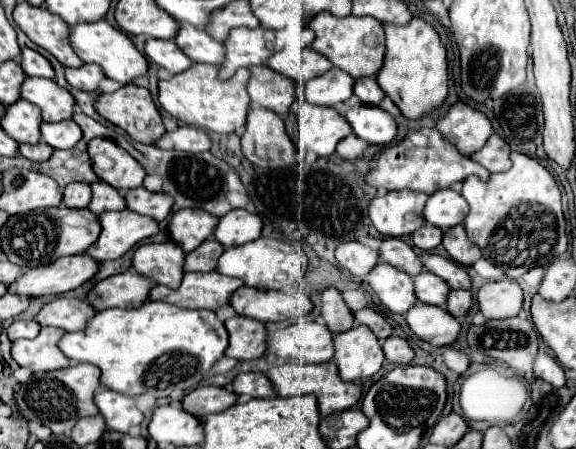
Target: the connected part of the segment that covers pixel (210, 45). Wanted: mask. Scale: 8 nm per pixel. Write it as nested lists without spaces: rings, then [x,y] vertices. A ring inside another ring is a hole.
[[[181,25],[175,35],[175,43],[187,57],[191,57],[193,63],[209,63],[217,67],[223,63],[223,43],[213,41],[203,29]]]

